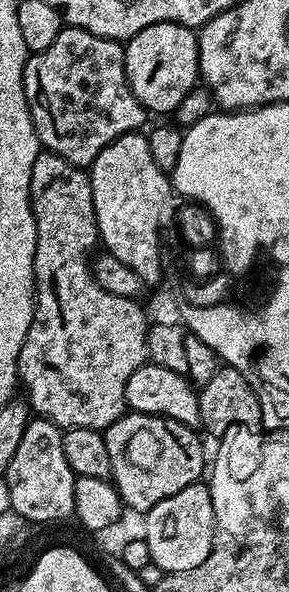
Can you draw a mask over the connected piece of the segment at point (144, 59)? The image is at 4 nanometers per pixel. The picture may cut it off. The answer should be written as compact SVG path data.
M158 23L141 29L141 33L126 40L123 64L131 91L148 112L159 115L174 113L177 105L200 82L199 40L196 32L179 23Z

